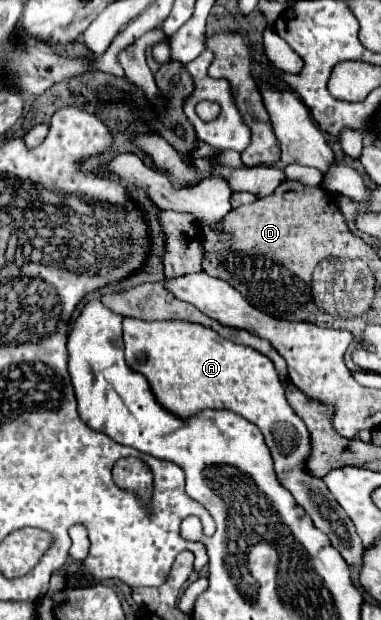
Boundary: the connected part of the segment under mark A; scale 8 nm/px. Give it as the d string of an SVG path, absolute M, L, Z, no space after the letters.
M135 318L123 320L125 362L131 370L143 374L153 390L155 400L181 420L197 416L201 410L231 410L245 420L253 422L265 436L265 444L271 450L277 480L287 488L295 502L305 508L315 526L323 530L331 544L339 550L349 566L359 568L363 564L363 544L355 532L353 522L343 508L335 502L325 482L307 476L303 466L311 456L309 430L303 420L291 410L285 398L285 386L281 384L273 362L255 348L235 344L221 338L211 328L181 322L143 322Z

